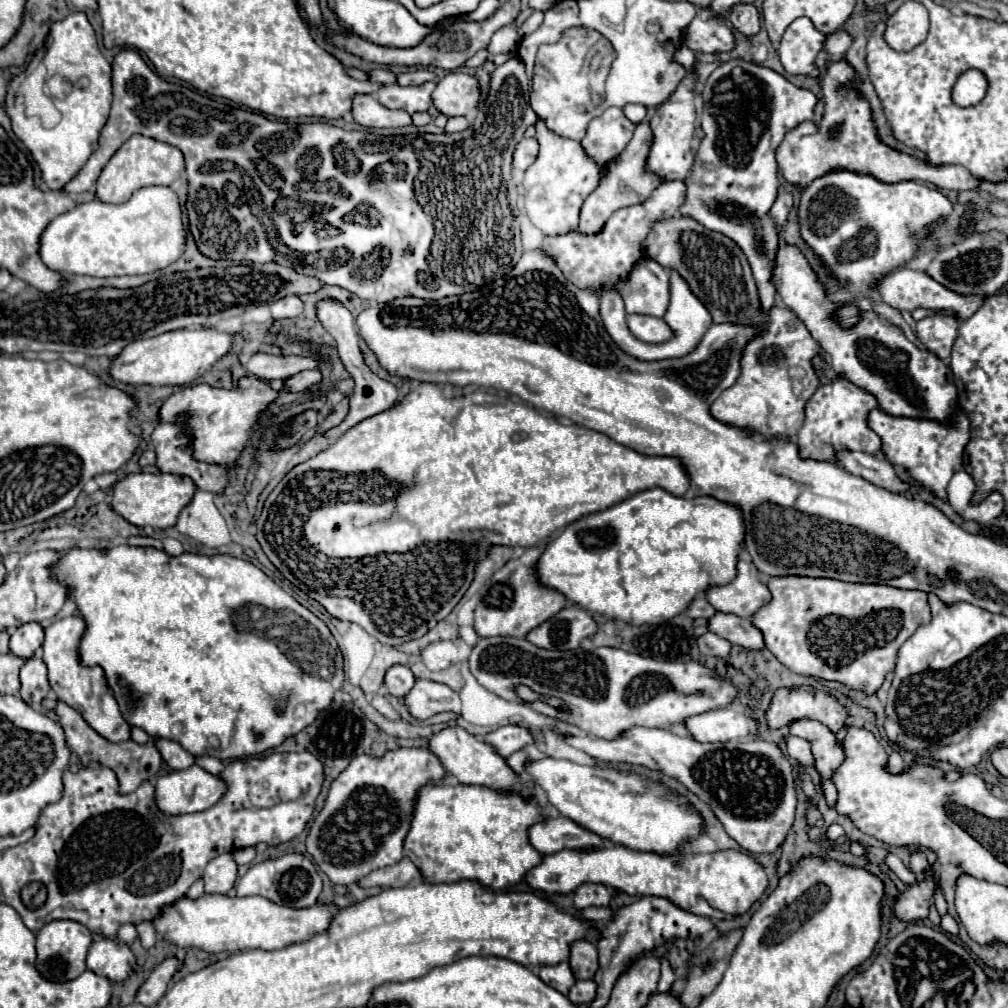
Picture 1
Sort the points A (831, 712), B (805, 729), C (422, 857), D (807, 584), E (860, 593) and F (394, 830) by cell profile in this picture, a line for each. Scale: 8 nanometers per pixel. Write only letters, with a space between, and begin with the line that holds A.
A
B
C
D E
F

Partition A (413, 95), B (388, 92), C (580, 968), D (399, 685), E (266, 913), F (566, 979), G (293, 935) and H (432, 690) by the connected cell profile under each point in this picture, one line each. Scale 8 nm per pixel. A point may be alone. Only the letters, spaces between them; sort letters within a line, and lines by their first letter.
A B
C
D
E G
F
H

